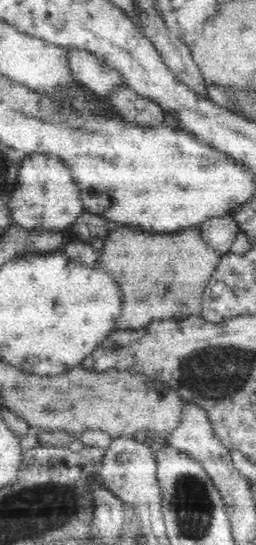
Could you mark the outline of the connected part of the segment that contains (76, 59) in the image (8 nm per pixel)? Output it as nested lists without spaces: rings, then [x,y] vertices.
[[[69,50],[68,61],[74,78],[99,97],[107,97],[115,89],[125,88],[118,71],[87,51]]]

